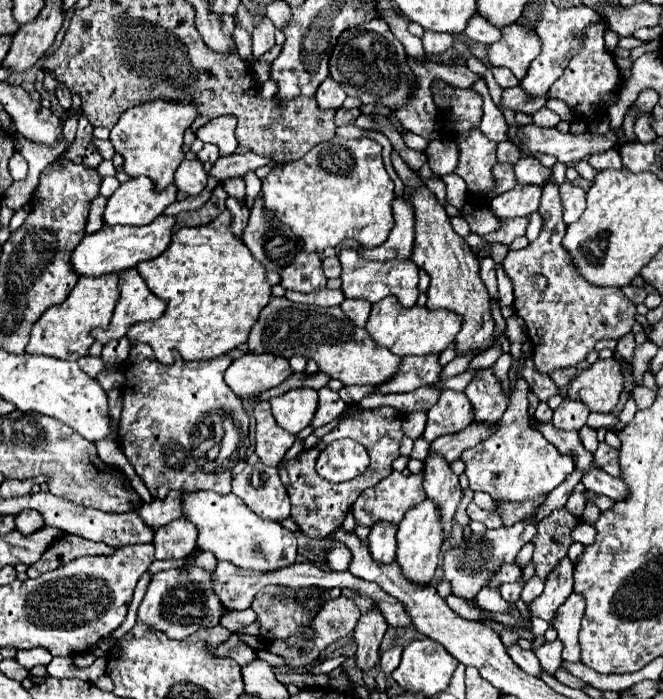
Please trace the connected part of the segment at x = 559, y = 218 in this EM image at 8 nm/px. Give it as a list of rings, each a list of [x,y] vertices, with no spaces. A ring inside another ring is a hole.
[[[547,182],[543,186],[539,214],[543,218],[539,238],[523,250],[509,252],[503,270],[513,282],[513,308],[527,326],[527,334],[533,344],[535,368],[549,374],[557,368],[577,366],[593,350],[597,340],[619,340],[623,334],[631,332],[631,326],[635,324],[635,304],[627,300],[619,288],[595,286],[583,280],[575,268],[571,254],[561,244],[567,226],[563,222],[563,206],[557,184]],[[537,274],[547,278],[547,288],[543,292],[533,286],[533,276]]]

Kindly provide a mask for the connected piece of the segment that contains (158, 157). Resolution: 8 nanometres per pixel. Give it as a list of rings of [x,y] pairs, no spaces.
[[[157,98],[153,102],[139,104],[129,108],[119,124],[111,130],[111,142],[115,150],[125,158],[123,168],[129,176],[149,176],[157,190],[167,188],[173,182],[173,174],[177,166],[183,162],[183,134],[197,118],[197,106],[191,102],[163,100]]]

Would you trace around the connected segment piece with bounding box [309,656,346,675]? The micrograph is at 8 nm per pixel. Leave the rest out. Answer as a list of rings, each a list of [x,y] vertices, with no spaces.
[[[344,656],[325,659],[320,664],[313,667],[309,671],[309,673],[315,674],[315,675],[322,674],[322,673],[329,674],[333,669],[335,669],[336,667],[339,667],[345,660],[346,660],[346,658]]]

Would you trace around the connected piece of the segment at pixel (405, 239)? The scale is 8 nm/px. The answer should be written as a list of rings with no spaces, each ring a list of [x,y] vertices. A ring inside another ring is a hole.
[[[395,198],[393,200],[393,218],[395,226],[389,234],[389,238],[371,250],[359,250],[363,258],[369,260],[407,260],[411,258],[411,248],[413,248],[413,238],[415,238],[415,216],[411,212],[411,206],[407,204],[407,198]]]

